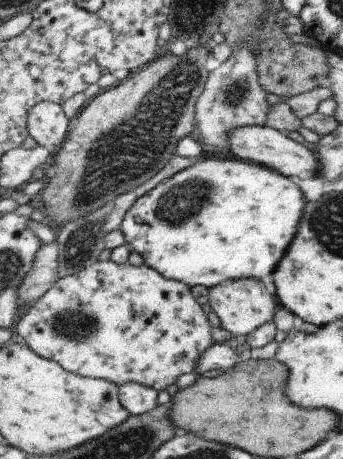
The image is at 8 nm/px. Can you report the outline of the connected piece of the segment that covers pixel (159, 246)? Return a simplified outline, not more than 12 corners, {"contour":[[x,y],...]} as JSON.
{"contour":[[207,157],[141,196],[144,264],[210,290],[275,272],[307,201]]}

